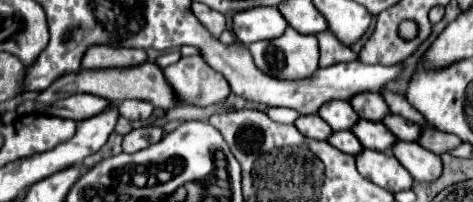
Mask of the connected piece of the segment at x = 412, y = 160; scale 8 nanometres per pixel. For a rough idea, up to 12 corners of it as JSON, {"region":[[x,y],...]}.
{"region":[[417,142],[391,152],[417,182],[441,176],[441,158]]}

